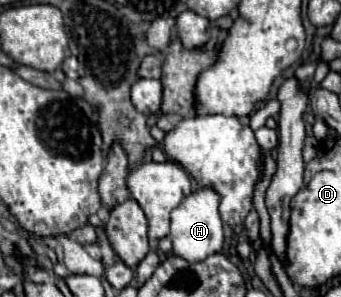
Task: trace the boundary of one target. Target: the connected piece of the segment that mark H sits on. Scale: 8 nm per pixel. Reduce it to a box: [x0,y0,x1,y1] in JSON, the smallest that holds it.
[169,189,223,263]

